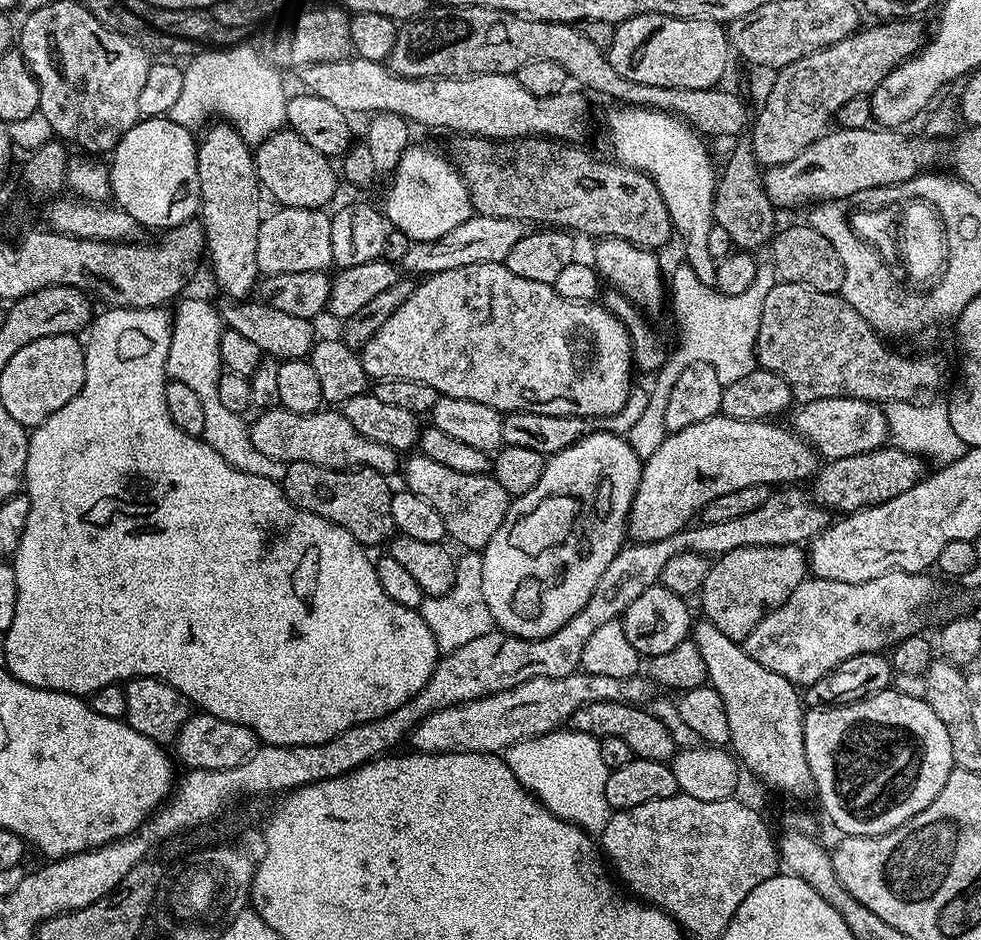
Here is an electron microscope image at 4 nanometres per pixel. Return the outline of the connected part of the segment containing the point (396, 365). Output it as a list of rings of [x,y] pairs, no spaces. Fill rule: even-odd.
[[[475,264],[474,266],[458,266],[458,270],[446,270],[433,276],[421,279],[416,285],[414,294],[382,322],[382,328],[374,334],[374,338],[362,350],[362,359],[366,374],[372,380],[380,380],[384,376],[398,378],[414,378],[414,382],[426,382],[426,386],[434,386],[440,396],[450,398],[470,398],[470,402],[482,402],[482,406],[490,406],[501,414],[510,412],[533,412],[534,414],[558,414],[559,416],[583,416],[599,418],[613,415],[626,405],[627,396],[634,387],[632,372],[634,363],[632,356],[631,336],[626,326],[608,311],[603,303],[585,302],[562,298],[551,284],[530,282],[526,278],[518,278],[503,264]]]

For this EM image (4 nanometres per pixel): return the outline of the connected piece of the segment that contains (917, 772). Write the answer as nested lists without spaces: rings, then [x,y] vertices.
[[[895,690],[879,692],[864,700],[854,700],[851,704],[808,708],[804,713],[804,745],[806,746],[806,762],[810,762],[810,774],[816,783],[815,795],[820,796],[820,804],[824,807],[825,814],[832,819],[833,826],[841,828],[840,832],[845,836],[877,836],[902,826],[910,818],[914,818],[914,814],[926,810],[926,806],[930,806],[930,802],[934,802],[934,798],[938,798],[938,790],[942,790],[942,786],[946,786],[946,778],[950,778],[954,767],[950,754],[950,738],[946,734],[946,726],[942,726],[942,722],[938,718],[938,714],[934,714],[934,710],[930,710],[930,706],[924,699],[910,698],[910,694],[902,694]]]

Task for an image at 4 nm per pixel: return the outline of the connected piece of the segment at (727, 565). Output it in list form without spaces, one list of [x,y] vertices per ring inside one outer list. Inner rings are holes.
[[[799,544],[746,546],[730,550],[711,565],[702,589],[703,615],[726,638],[742,642],[770,613],[782,606],[809,575],[808,558]]]

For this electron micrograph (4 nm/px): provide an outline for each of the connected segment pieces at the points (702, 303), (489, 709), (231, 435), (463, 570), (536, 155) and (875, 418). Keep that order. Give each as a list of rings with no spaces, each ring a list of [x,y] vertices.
[[[764,258],[758,263],[758,274],[754,278],[754,286],[743,294],[727,296],[716,291],[711,284],[704,284],[698,278],[695,267],[684,262],[670,278],[670,306],[676,311],[676,320],[680,323],[680,336],[673,352],[664,359],[655,373],[654,386],[649,389],[648,405],[639,421],[630,428],[626,435],[629,446],[640,457],[641,461],[658,450],[665,440],[665,414],[670,393],[678,382],[679,375],[687,368],[696,364],[708,364],[715,367],[718,382],[722,385],[738,382],[738,378],[746,378],[756,363],[756,339],[758,326],[762,322],[762,306],[766,302],[766,294],[778,282],[776,268],[771,259]]]
[[[573,674],[562,678],[530,678],[530,682],[522,682],[510,690],[495,692],[477,700],[471,700],[458,706],[450,706],[430,714],[419,720],[410,733],[410,748],[414,752],[490,752],[504,754],[510,746],[528,740],[532,736],[544,736],[547,732],[557,731],[571,721],[573,714],[590,702],[626,702],[643,705],[653,699],[654,685],[651,680],[637,674],[630,678],[606,678],[605,676],[589,676]]]
[[[202,298],[181,299],[173,313],[170,352],[167,355],[167,372],[171,380],[182,381],[190,386],[202,401],[205,425],[201,439],[221,454],[236,469],[258,477],[283,481],[285,463],[262,453],[253,444],[247,421],[237,412],[227,410],[219,401],[218,382],[224,370],[221,362],[220,340],[224,329],[219,309]]]
[[[468,550],[455,557],[456,569],[454,582],[450,590],[441,596],[425,596],[419,606],[420,617],[430,626],[430,634],[434,634],[436,647],[441,653],[452,652],[458,646],[466,646],[466,642],[474,642],[482,634],[493,631],[490,606],[486,606],[482,586],[483,555],[476,550]]]
[[[460,134],[455,140],[457,152],[454,163],[468,188],[470,208],[477,216],[514,218],[525,222],[541,220],[539,223],[544,226],[557,226],[593,238],[617,236],[636,247],[651,250],[659,250],[674,236],[670,210],[647,172],[626,168],[611,159],[595,160],[590,153],[583,152],[580,146],[551,138],[525,136],[518,140],[490,140],[486,136]]]
[[[839,396],[838,398],[805,400],[799,407],[800,409],[792,416],[791,427],[796,435],[800,436],[806,443],[811,444],[825,461],[854,458],[854,454],[866,454],[870,450],[878,450],[889,443],[888,419],[884,413],[884,408],[879,403]]]

